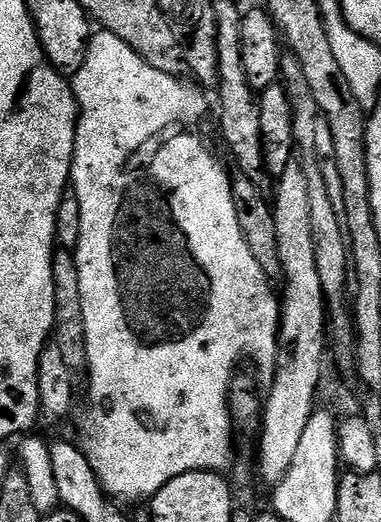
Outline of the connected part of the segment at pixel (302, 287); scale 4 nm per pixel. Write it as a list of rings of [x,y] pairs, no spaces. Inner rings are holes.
[[[293,162],[286,166],[285,172],[275,181],[276,184],[276,200],[272,204],[272,217],[274,218],[274,230],[278,230],[278,254],[282,258],[282,266],[284,267],[284,275],[282,277],[282,285],[284,284],[284,296],[282,292],[282,303],[280,306],[280,334],[284,339],[284,357],[277,352],[277,360],[281,364],[280,378],[276,383],[275,395],[272,396],[271,403],[268,408],[267,432],[264,437],[264,461],[258,464],[258,476],[268,483],[268,486],[275,486],[278,482],[282,482],[282,478],[290,470],[290,466],[294,462],[294,454],[298,451],[298,441],[302,439],[302,433],[306,430],[306,422],[311,418],[314,409],[317,407],[316,387],[318,386],[318,364],[319,358],[322,357],[326,349],[324,336],[326,340],[326,301],[324,291],[322,290],[322,278],[318,278],[318,262],[314,254],[314,234],[310,230],[310,214],[308,213],[308,190],[304,186],[304,169],[299,163]]]

